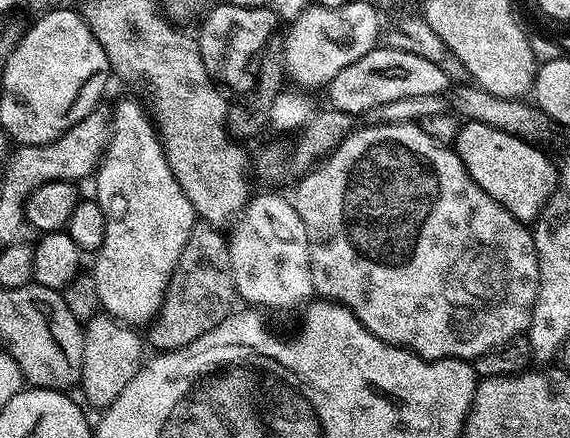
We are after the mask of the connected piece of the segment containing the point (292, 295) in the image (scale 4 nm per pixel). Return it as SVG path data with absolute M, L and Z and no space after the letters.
M258 195L247 202L240 214L233 220L234 228L228 231L230 264L234 270L234 289L243 304L262 307L292 307L301 299L309 300L315 294L310 276L310 246L304 221L296 213L293 202L282 195Z

